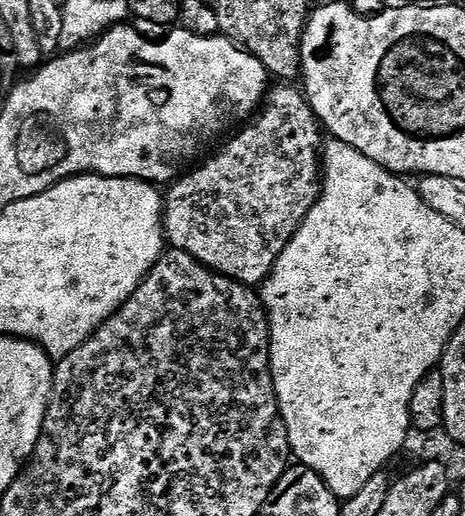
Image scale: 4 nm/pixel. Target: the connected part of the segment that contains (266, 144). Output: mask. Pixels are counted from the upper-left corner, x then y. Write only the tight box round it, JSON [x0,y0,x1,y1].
[164,83,322,287]

